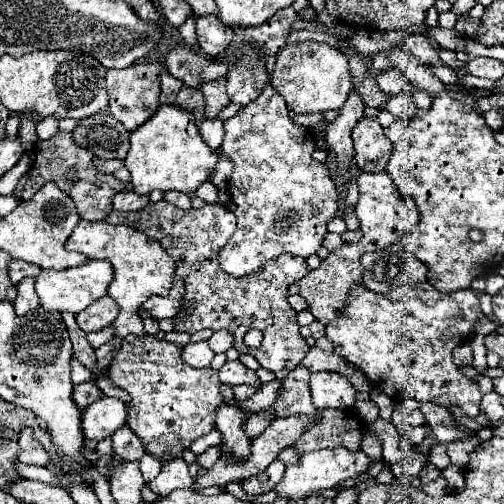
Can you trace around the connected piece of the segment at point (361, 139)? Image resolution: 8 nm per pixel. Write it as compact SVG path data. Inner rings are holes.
M364 116L352 130L356 164L362 172L382 172L392 154L392 142L384 136L376 118Z

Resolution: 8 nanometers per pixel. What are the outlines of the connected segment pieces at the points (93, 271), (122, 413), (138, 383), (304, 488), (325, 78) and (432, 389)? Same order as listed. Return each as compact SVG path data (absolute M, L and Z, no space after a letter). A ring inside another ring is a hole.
M88 260L84 266L66 268L66 270L42 270L36 276L36 292L40 296L40 304L46 310L72 312L78 314L86 310L92 302L106 296L106 290L114 278L114 270L106 260Z
M102 396L84 410L80 426L84 430L84 438L100 442L112 436L124 424L126 424L126 404L118 398Z
M128 334L122 340L120 350L110 362L108 376L114 384L124 388L130 394L130 408L128 408L128 426L138 434L138 438L144 442L146 452L160 458L160 454L170 452L172 456L180 456L184 448L190 448L190 444L208 434L214 428L216 422L216 408L224 404L224 396L220 394L220 382L218 374L212 368L192 368L182 360L182 346L170 344L166 340L158 340L156 336L136 336Z
M338 446L338 448L324 448L324 450L308 452L308 454L300 456L300 464L286 466L284 480L280 482L280 486L276 486L276 492L280 492L286 498L300 500L300 498L306 498L308 494L342 486L346 480L364 474L370 466L372 466L372 462L370 462L370 458L362 450L350 452L350 450Z
M288 42L276 56L270 86L278 90L294 114L340 110L352 90L346 56L326 42Z
M428 282L416 284L406 292L400 300L388 300L382 294L370 292L364 286L352 286L346 310L342 316L332 320L326 326L326 338L334 344L334 352L358 366L364 374L374 370L374 388L382 390L390 398L408 400L414 398L418 402L434 402L440 406L458 406L470 418L476 418L480 412L480 388L468 376L460 372L460 368L452 362L450 352L472 336L474 322L482 318L478 296L472 290L456 290L452 294L444 294L434 290Z

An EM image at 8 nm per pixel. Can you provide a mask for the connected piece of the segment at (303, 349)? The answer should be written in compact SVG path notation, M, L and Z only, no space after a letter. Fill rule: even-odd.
M164 200L156 202L156 204L146 204L142 210L134 212L134 214L118 214L116 210L110 212L110 216L106 218L110 224L126 224L126 226L132 226L136 230L142 230L148 238L152 240L158 240L162 244L164 250L168 250L168 254L174 258L176 262L176 272L174 272L174 280L182 278L186 282L186 296L184 296L184 302L194 302L196 304L196 310L184 318L182 314L174 320L176 322L176 330L178 332L198 332L202 328L212 328L212 330L232 330L234 332L234 348L240 352L240 354L252 354L260 366L264 366L266 370L270 370L278 380L286 378L304 358L304 354L308 354L310 346L308 342L302 338L300 334L300 326L296 322L296 312L290 308L288 304L288 288L292 284L296 284L300 278L304 278L310 268L306 266L306 260L304 258L294 258L292 254L284 254L280 256L278 260L270 260L266 262L264 268L260 268L258 272L254 274L248 274L244 278L234 278L230 274L226 274L220 264L218 264L218 254L222 252L222 248L226 246L228 238L234 234L236 230L236 216L226 208L226 206L204 206L200 210L178 210L174 204L168 204ZM250 328L258 328L264 332L264 340L260 344L260 348L252 350L244 344L244 334L250 330Z

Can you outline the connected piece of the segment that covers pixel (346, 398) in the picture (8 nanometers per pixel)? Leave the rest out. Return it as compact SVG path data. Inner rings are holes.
M316 372L310 376L312 402L318 410L350 408L356 402L356 390L344 376L336 372Z

